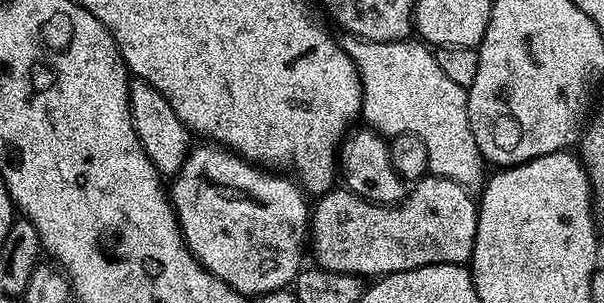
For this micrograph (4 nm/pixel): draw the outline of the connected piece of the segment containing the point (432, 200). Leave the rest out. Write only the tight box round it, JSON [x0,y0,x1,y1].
[310,175,479,279]

